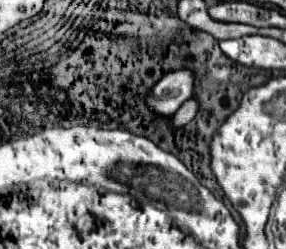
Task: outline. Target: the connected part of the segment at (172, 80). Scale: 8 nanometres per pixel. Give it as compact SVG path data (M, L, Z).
M181 68L171 74L165 74L147 96L149 108L161 116L175 114L177 108L193 96L193 82L195 74L191 68Z

